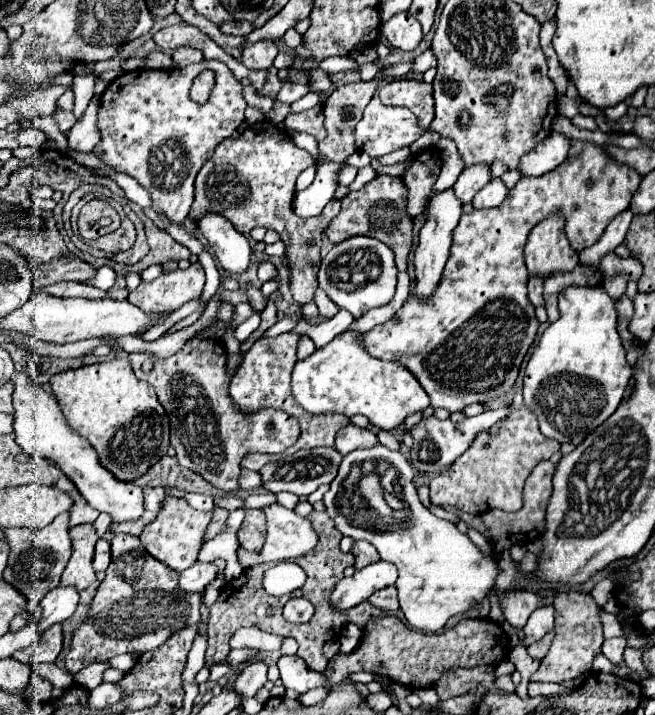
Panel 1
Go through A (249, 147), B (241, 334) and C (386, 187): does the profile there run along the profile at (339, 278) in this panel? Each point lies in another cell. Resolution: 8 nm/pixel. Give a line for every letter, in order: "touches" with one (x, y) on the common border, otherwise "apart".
A: touches (318, 272)
B: apart
C: touches (376, 239)

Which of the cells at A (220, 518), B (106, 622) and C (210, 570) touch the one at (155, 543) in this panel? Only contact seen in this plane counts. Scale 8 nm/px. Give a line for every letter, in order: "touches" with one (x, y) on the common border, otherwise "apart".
A: touches (207, 525)
B: touches (156, 557)
C: touches (188, 567)

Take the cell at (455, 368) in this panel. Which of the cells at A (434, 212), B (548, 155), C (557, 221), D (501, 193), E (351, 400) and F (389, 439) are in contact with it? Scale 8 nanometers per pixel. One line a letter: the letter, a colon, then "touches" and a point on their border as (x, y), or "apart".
A: touches (444, 264)
B: touches (552, 168)
C: touches (535, 225)
D: touches (496, 206)
E: touches (400, 363)
F: apart

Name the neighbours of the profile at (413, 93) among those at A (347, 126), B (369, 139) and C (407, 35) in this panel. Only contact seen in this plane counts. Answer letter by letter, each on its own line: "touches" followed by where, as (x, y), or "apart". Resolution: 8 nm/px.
A: touches (381, 87)
B: touches (404, 107)
C: apart

